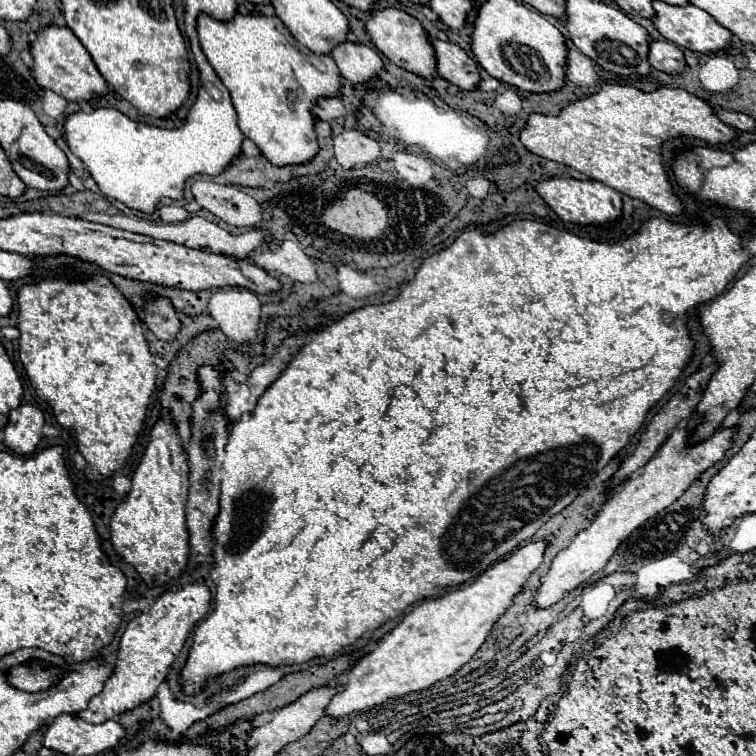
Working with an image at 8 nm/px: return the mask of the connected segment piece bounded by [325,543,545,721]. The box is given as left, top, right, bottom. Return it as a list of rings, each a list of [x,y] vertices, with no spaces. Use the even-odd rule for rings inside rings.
[[[529,543],[529,545],[521,547],[519,551],[515,551],[511,557],[501,559],[495,565],[491,565],[475,581],[465,583],[439,599],[427,599],[427,601],[419,603],[411,613],[407,613],[401,619],[399,625],[395,625],[389,633],[385,633],[381,637],[381,641],[345,673],[345,681],[341,683],[343,691],[339,691],[331,697],[329,705],[325,707],[325,715],[329,719],[339,721],[339,719],[347,717],[349,713],[367,711],[375,705],[385,703],[387,699],[395,699],[395,697],[403,697],[413,691],[421,691],[425,687],[435,685],[441,679],[451,677],[457,669],[461,669],[473,657],[473,653],[487,639],[487,635],[493,629],[493,625],[497,623],[497,619],[501,615],[505,615],[505,611],[511,607],[513,597],[527,583],[529,573],[533,573],[539,567],[539,563],[543,559],[543,551],[545,551],[545,543]]]

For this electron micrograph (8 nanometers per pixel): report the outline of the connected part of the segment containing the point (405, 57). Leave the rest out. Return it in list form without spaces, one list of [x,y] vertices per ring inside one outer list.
[[[381,9],[377,13],[371,15],[371,19],[365,23],[367,33],[371,35],[371,41],[375,43],[375,47],[397,67],[415,73],[423,79],[433,79],[437,77],[437,61],[435,61],[435,51],[433,45],[429,41],[427,31],[423,29],[423,25],[409,13],[399,11],[399,9]]]

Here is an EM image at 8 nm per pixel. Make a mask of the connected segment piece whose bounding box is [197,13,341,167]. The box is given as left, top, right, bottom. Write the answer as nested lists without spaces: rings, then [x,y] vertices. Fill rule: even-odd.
[[[237,13],[235,19],[223,23],[209,15],[199,15],[197,19],[197,31],[199,31],[199,43],[201,49],[215,69],[215,73],[221,77],[223,85],[229,89],[233,107],[239,115],[239,127],[243,135],[247,135],[255,145],[261,149],[261,153],[267,157],[267,161],[275,163],[277,167],[285,165],[299,165],[309,163],[315,159],[319,145],[315,135],[315,115],[313,105],[317,99],[325,97],[339,97],[341,93],[341,73],[333,61],[331,55],[315,55],[305,45],[301,45],[289,29],[283,25],[279,17],[265,17],[265,15],[241,15]]]

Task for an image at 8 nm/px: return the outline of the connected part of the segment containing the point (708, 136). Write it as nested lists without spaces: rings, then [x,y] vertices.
[[[611,83],[603,85],[601,91],[595,95],[563,107],[563,111],[557,117],[533,113],[525,129],[521,131],[521,143],[531,153],[557,163],[565,163],[623,195],[645,201],[647,205],[663,211],[665,215],[683,215],[683,203],[673,191],[673,185],[669,181],[669,171],[663,161],[663,143],[677,137],[693,137],[693,139],[707,141],[709,145],[723,145],[737,139],[737,131],[725,125],[715,115],[713,107],[707,101],[687,93],[685,89],[661,87],[653,93],[643,93],[631,85],[611,85]]]

